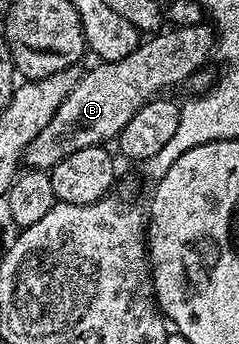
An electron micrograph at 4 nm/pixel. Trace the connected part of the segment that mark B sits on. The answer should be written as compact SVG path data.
M211 24L178 25L169 28L169 30L169 33L160 31L141 40L136 50L130 55L126 55L126 59L96 63L89 73L85 72L77 85L66 95L66 99L58 107L58 111L54 111L50 123L46 123L46 127L42 127L42 131L38 131L38 135L34 135L30 147L26 147L24 152L23 164L29 170L50 171L58 163L62 163L62 159L66 159L66 155L74 155L74 151L82 151L82 147L104 145L111 137L112 140L119 138L122 127L126 127L126 123L130 123L130 119L134 119L134 111L138 111L153 97L168 91L171 85L176 85L179 81L187 82L193 73L203 70L208 56L211 53L213 56L218 45Z

